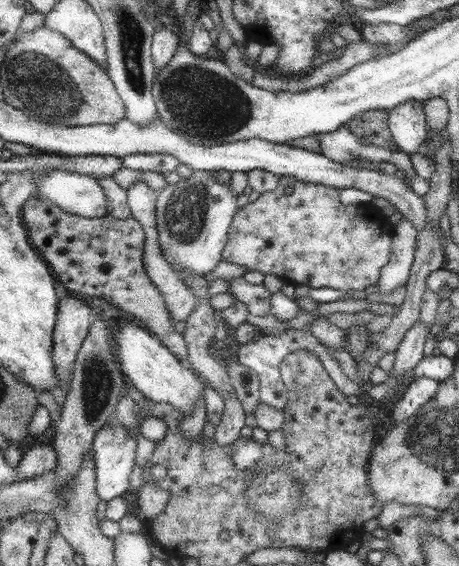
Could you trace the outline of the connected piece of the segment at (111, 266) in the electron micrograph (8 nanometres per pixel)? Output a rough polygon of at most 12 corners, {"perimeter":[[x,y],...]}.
{"perimeter":[[31,197],[31,240],[65,288],[111,300],[182,362],[188,343],[134,217]]}

